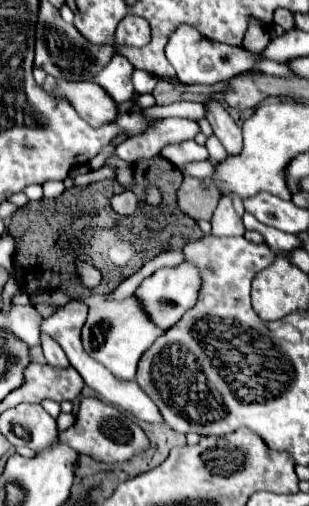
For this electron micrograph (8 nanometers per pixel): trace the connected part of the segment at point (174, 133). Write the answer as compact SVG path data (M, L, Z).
M169 117L163 121L157 121L149 131L135 135L131 139L125 139L121 145L117 145L115 155L135 163L139 159L151 159L159 155L161 147L169 143L179 143L185 139L193 139L199 133L199 123L191 119L179 119L179 117Z

